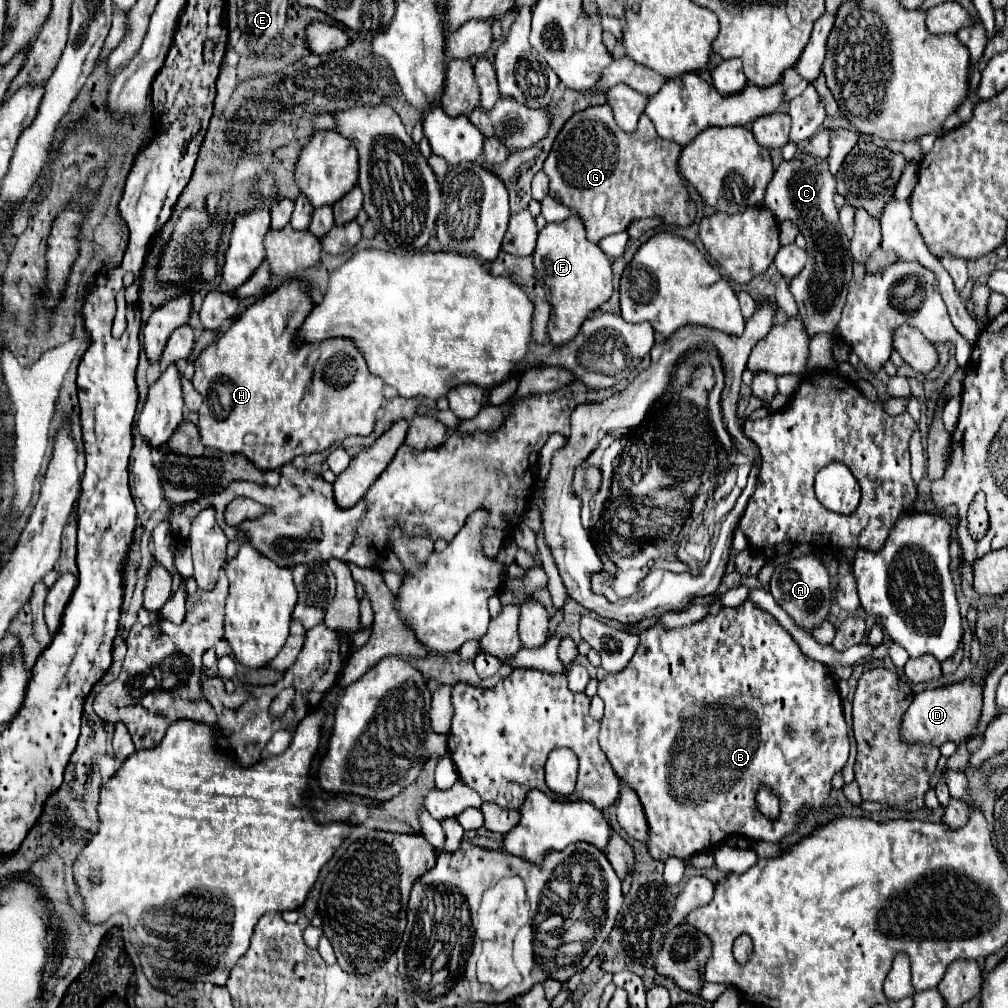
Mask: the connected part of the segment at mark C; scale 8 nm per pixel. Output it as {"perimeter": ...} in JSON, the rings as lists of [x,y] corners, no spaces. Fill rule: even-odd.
{"perimeter":[[[797,156],[793,162],[781,162],[765,192],[765,206],[773,212],[777,222],[793,220],[799,226],[801,234],[807,238],[807,264],[801,274],[791,280],[789,290],[797,300],[799,316],[803,318],[809,336],[815,336],[819,332],[835,332],[853,274],[849,238],[839,224],[833,196],[835,176],[829,172],[827,158],[817,156]]]}

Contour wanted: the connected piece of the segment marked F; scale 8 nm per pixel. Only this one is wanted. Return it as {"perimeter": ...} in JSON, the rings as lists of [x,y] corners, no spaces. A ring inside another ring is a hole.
{"perimeter":[[[575,212],[567,220],[551,222],[543,230],[539,230],[537,248],[533,252],[533,266],[537,280],[549,288],[549,302],[551,302],[551,320],[547,326],[549,338],[557,346],[567,344],[577,336],[587,314],[599,308],[605,300],[609,300],[613,292],[611,260],[605,256],[605,252],[601,252],[597,244],[587,240],[585,224],[581,216]]]}

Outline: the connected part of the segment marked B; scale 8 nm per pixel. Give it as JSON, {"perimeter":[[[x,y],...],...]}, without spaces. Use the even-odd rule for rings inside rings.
{"perimeter":[[[745,600],[737,608],[721,608],[719,614],[707,614],[703,620],[693,622],[689,626],[667,630],[663,626],[653,626],[641,634],[641,644],[635,652],[635,656],[629,660],[625,670],[607,674],[603,682],[599,682],[601,700],[605,702],[605,714],[601,718],[601,734],[599,744],[609,758],[613,770],[623,780],[623,784],[629,784],[633,788],[643,804],[651,838],[649,838],[649,852],[653,858],[663,860],[663,856],[679,856],[683,860],[691,858],[693,854],[701,850],[711,850],[713,846],[725,842],[729,836],[747,836],[755,842],[771,842],[777,844],[783,838],[791,836],[799,824],[803,822],[805,814],[803,808],[809,808],[809,812],[817,812],[825,806],[825,800],[831,792],[831,780],[841,768],[845,766],[849,758],[849,736],[847,736],[847,724],[843,718],[843,704],[837,690],[837,682],[831,678],[825,664],[805,656],[799,648],[799,644],[793,640],[793,636],[777,622],[775,616],[769,612],[763,612],[761,608],[753,606],[749,600]],[[793,746],[801,746],[803,750],[793,750]],[[761,786],[769,786],[775,796],[779,798],[779,816],[767,818],[757,810],[757,792]]]}

